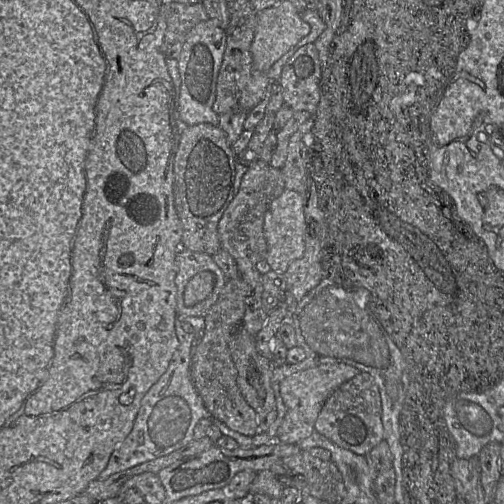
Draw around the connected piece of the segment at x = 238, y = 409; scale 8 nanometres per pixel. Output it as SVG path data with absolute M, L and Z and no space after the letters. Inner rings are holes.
M240 276L226 282L217 302L204 317L205 330L199 336L192 356L191 379L212 418L236 432L253 437L259 432L258 416L241 394L237 384L237 369L229 348L232 335L242 326L248 295L249 285Z

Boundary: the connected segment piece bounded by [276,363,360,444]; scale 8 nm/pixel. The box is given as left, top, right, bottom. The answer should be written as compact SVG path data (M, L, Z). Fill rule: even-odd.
M344 363L320 364L313 368L293 373L282 381L280 394L286 406L286 414L277 430L276 441L285 444L299 444L315 430L315 423L328 397L342 384L360 372Z

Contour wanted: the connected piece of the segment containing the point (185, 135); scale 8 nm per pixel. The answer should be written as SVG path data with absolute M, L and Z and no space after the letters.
M209 123L184 128L174 158L174 205L183 227L181 248L213 256L221 248L218 223L235 197L237 155L223 129Z

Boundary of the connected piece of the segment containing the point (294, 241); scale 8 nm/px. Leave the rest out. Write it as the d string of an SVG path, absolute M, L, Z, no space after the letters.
M286 189L272 201L265 214L266 261L270 265L271 270L277 273L285 273L289 265L303 255L305 250L305 232L304 196L296 191Z

